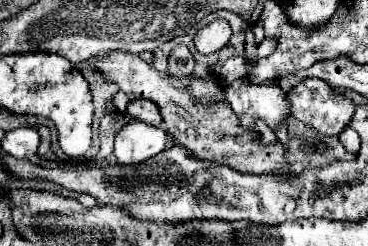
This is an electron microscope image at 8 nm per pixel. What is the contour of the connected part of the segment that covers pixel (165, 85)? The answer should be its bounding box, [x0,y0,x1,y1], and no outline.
[85,51,291,173]

